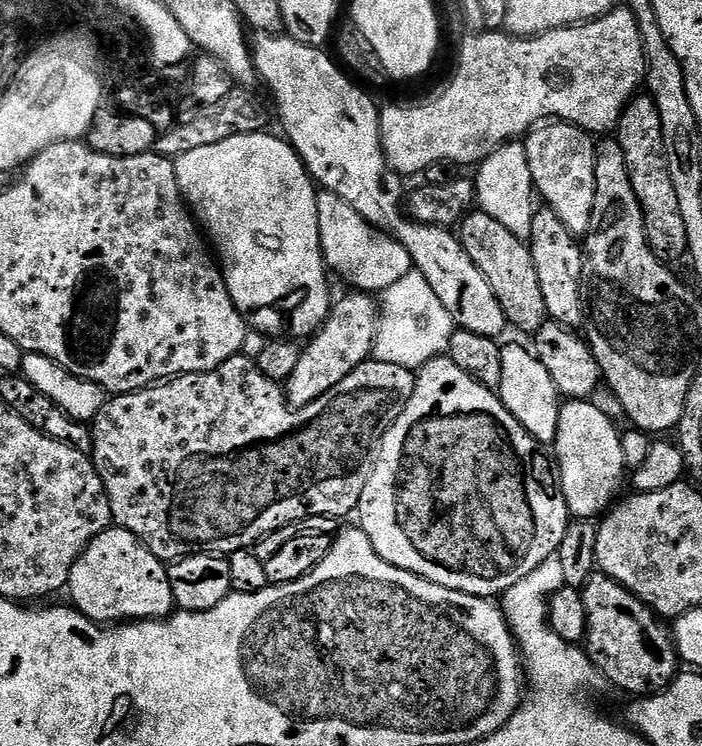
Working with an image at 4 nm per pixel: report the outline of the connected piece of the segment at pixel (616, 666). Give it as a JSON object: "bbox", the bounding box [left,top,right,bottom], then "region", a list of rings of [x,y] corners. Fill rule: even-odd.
{"bbox":[582,570,678,698],"region":[[[599,570],[593,572],[592,577],[585,582],[582,593],[588,619],[586,651],[592,665],[600,671],[605,681],[624,692],[629,692],[629,697],[632,698],[652,696],[655,692],[667,688],[678,675],[676,644],[672,641],[669,625],[652,609],[647,608],[633,592],[626,590]]]}

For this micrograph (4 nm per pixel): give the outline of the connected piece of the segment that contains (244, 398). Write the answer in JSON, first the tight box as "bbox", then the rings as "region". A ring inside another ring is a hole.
{"bbox":[90,354,416,562],"region":[[[241,354],[239,356],[232,356],[226,362],[222,362],[222,366],[218,366],[209,372],[191,372],[185,376],[174,376],[170,380],[163,381],[158,384],[153,384],[151,388],[142,388],[139,392],[126,392],[123,394],[116,394],[105,403],[103,410],[96,416],[96,419],[91,421],[90,427],[92,430],[92,465],[95,466],[97,474],[102,478],[102,486],[108,495],[110,502],[110,510],[112,511],[112,519],[115,527],[125,528],[130,530],[130,534],[134,534],[153,552],[157,558],[165,562],[179,560],[181,556],[196,556],[199,552],[206,552],[209,554],[227,554],[230,552],[237,552],[243,548],[251,549],[258,543],[266,534],[270,534],[279,528],[286,528],[289,526],[299,525],[301,522],[307,522],[310,518],[315,516],[331,516],[333,518],[341,518],[340,516],[348,516],[357,511],[360,506],[360,499],[362,498],[362,490],[366,490],[366,482],[372,473],[372,466],[376,463],[376,454],[380,451],[380,443],[382,438],[388,432],[389,426],[396,421],[398,414],[402,414],[402,410],[410,402],[410,398],[414,394],[414,386],[416,385],[416,372],[411,368],[403,368],[402,366],[394,366],[390,362],[378,362],[374,359],[368,359],[365,364],[359,364],[356,369],[350,374],[346,374],[346,378],[342,378],[342,382],[338,382],[338,386],[331,388],[326,394],[322,394],[322,398],[318,398],[314,402],[310,402],[301,408],[293,408],[286,399],[286,392],[277,381],[266,378],[262,374],[262,370],[258,370],[255,359],[251,355]]]}

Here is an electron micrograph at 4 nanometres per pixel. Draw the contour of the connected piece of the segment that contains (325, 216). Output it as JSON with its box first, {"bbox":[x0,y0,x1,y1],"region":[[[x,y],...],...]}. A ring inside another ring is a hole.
{"bbox":[317,191,414,294],"region":[[[317,191],[318,202],[318,230],[320,231],[320,245],[324,255],[325,265],[333,273],[336,272],[355,291],[369,294],[382,294],[394,282],[406,278],[406,274],[414,271],[412,258],[406,246],[395,238],[382,232],[366,222],[354,206],[348,205],[343,198],[333,192]]]}

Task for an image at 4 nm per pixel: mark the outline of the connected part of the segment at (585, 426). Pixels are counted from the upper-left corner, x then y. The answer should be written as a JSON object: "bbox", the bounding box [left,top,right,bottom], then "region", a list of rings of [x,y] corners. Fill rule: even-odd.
{"bbox":[552,400,628,520],"region":[[[568,400],[561,405],[558,430],[552,445],[560,488],[563,490],[563,497],[566,498],[569,515],[578,520],[594,520],[603,515],[617,499],[616,494],[622,486],[623,478],[625,481],[628,470],[624,460],[624,452],[622,452],[620,430],[617,430],[602,409],[592,403],[594,402],[590,400]]]}

